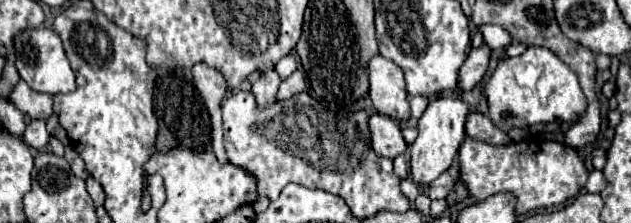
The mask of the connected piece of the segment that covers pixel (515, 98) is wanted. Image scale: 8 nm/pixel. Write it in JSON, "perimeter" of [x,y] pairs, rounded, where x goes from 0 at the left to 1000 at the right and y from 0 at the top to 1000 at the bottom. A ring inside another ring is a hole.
{"perimeter":[[[837,211],[824,256],[799,256],[770,372],[770,435],[777,543],[799,587],[849,552],[913,543],[929,498],[929,426],[913,327],[862,211]]]}

